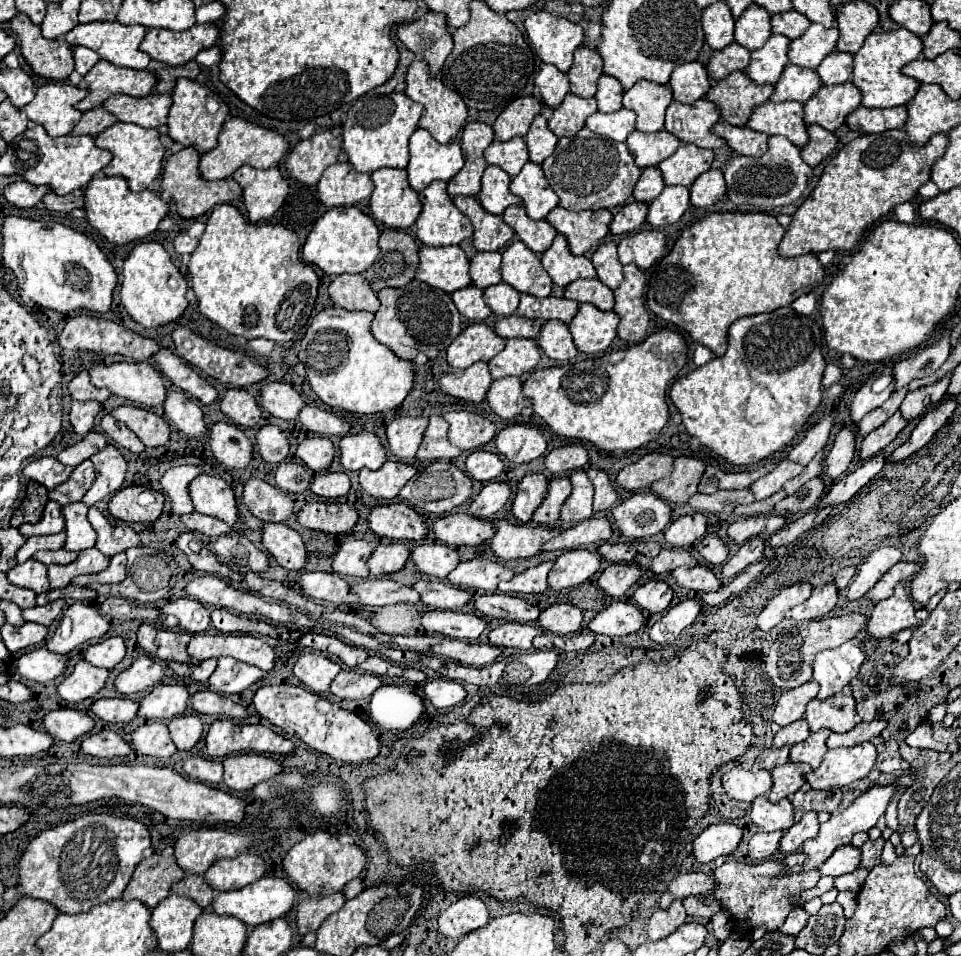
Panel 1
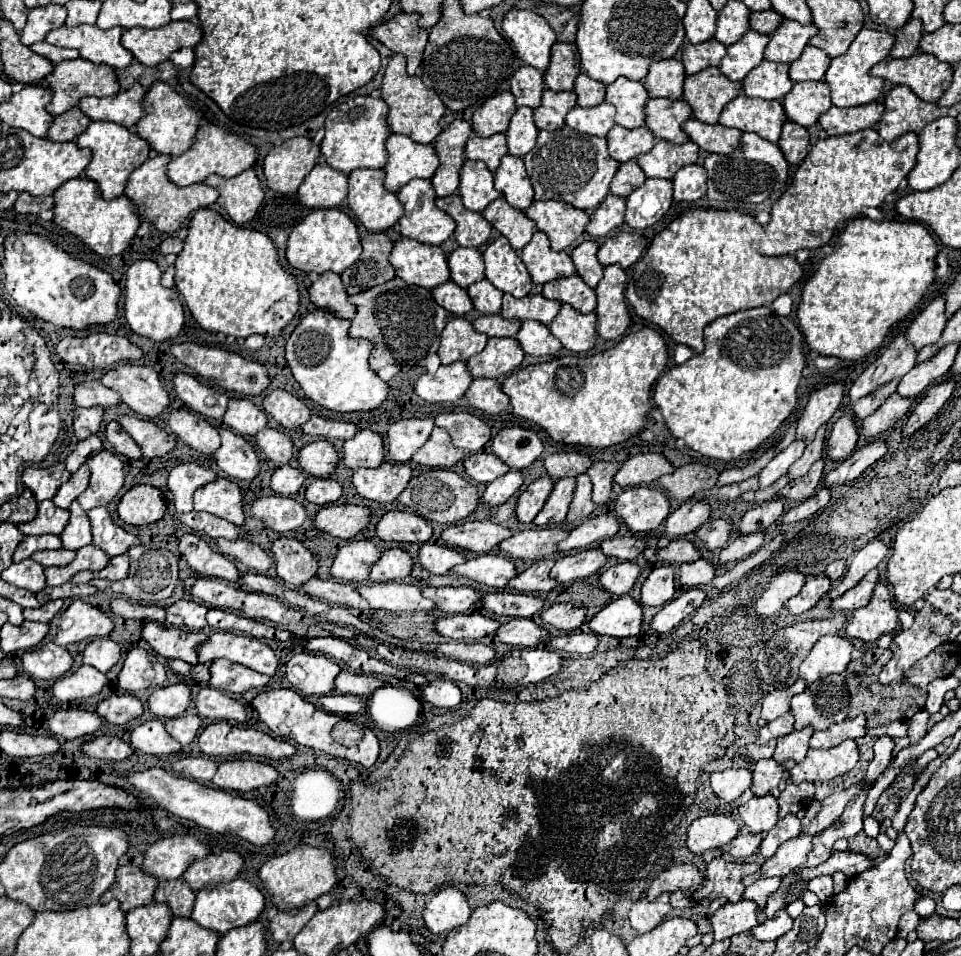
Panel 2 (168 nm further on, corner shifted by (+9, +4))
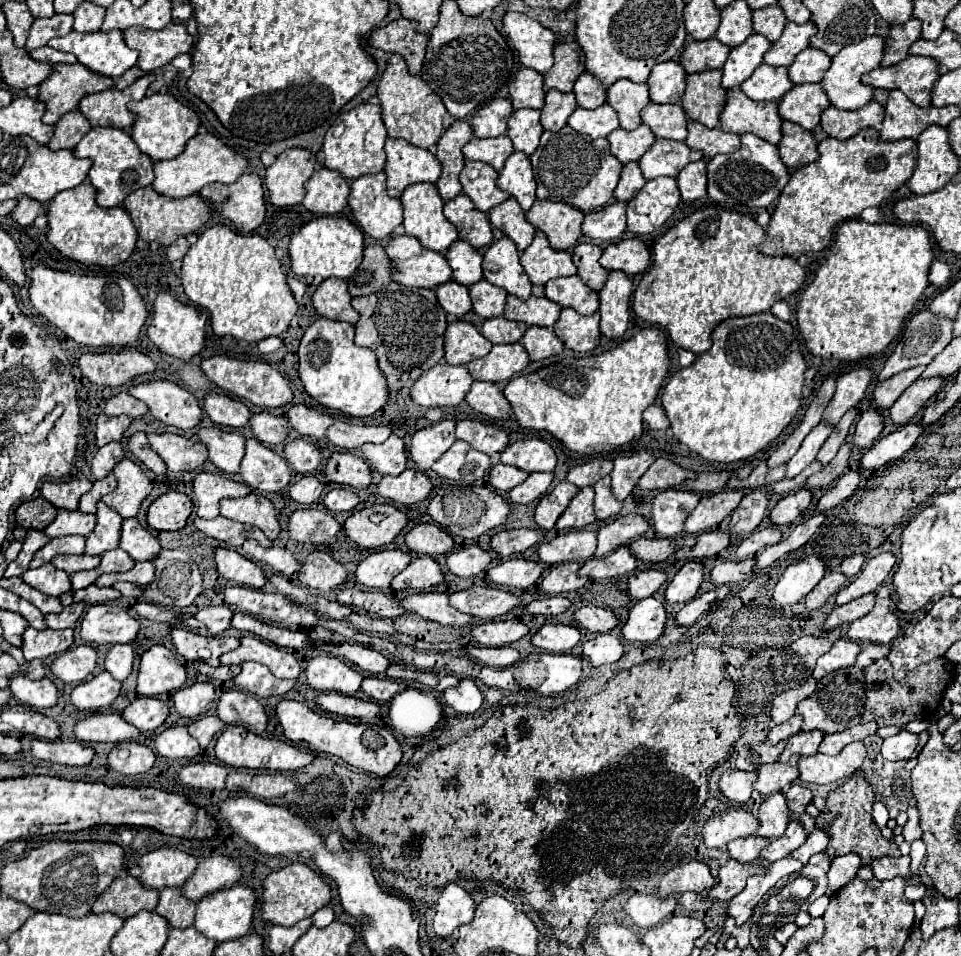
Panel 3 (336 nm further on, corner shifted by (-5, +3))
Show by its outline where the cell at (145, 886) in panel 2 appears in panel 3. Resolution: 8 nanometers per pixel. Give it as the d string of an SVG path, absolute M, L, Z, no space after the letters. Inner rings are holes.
M125 874L117 878L115 884L111 884L107 892L103 892L103 896L99 896L99 900L93 904L93 912L95 914L115 912L119 916L129 918L141 910L153 910L157 902L159 902L157 890L145 888L139 882L139 878Z

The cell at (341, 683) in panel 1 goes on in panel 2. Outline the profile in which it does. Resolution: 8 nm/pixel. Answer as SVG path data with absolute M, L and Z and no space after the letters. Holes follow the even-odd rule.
M343 669L339 677L335 679L335 691L337 693L349 693L357 697L369 697L375 689L383 687L385 683L375 677L375 675L363 675L363 673L353 673Z

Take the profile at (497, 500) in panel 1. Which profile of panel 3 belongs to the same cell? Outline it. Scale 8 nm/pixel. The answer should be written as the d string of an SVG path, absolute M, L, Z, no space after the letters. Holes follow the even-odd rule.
M533 472L533 474L529 474L529 478L523 484L511 488L511 492L507 492L507 498L513 504L529 504L529 502L541 498L549 490L551 480L553 480L553 474Z

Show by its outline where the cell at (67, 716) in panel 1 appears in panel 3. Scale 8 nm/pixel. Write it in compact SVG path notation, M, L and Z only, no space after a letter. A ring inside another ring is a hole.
M91 714L75 724L75 738L81 742L123 742L135 740L139 730L119 714Z

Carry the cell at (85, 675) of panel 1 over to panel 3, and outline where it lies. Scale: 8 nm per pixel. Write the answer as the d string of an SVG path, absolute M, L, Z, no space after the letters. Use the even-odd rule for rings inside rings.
M101 672L89 682L81 682L79 686L73 688L71 700L77 710L99 710L109 706L121 690L121 682L117 682L109 672Z

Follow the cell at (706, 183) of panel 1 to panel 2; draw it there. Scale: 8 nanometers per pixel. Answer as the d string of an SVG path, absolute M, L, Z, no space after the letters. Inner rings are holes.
M685 165L681 167L671 183L673 183L673 199L675 201L697 201L705 195L705 169L701 165Z

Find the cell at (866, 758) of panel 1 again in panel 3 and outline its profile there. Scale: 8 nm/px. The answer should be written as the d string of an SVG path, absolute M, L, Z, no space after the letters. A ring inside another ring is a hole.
M851 742L837 756L827 756L827 754L801 756L799 780L815 782L815 784L829 784L841 778L849 778L851 774L857 772L857 768L861 768L865 758L867 758L867 748L863 742Z

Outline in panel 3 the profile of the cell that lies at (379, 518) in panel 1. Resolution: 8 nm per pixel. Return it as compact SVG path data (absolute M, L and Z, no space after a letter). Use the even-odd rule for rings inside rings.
M417 524L405 534L405 544L417 554L447 554L453 548L453 538L435 524Z

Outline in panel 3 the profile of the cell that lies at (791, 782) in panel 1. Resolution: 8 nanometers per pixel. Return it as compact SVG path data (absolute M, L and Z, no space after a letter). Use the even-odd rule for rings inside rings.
M783 762L763 764L757 770L757 774L759 774L759 778L753 786L763 796L769 796L773 792L781 792L785 786L791 786L799 778L797 768L793 764L783 764Z

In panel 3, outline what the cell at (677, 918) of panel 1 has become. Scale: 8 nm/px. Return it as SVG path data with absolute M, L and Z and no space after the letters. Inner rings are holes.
M633 896L625 910L631 916L635 926L641 928L653 928L665 918L669 918L677 908L677 896L667 896L667 898L657 898L657 896Z

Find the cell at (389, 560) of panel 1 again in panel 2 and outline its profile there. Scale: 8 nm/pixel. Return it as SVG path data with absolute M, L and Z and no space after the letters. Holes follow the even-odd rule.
M393 547L383 551L381 559L373 565L371 569L371 581L373 583L387 583L387 581L397 581L403 579L411 573L413 561L407 551Z

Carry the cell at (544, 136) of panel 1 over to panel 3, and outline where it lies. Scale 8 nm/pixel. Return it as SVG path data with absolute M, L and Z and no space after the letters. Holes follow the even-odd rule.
M515 110L511 116L507 136L513 140L515 150L525 152L527 156L531 156L537 150L539 138L543 134L539 114L539 110Z

